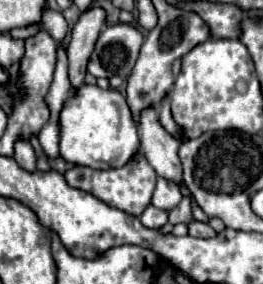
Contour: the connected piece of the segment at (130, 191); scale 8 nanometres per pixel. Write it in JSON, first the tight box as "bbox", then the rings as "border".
{"bbox":[65,152,157,216],"border":[[[137,152],[133,162],[121,170],[119,168],[115,168],[115,170],[93,170],[93,168],[85,168],[85,166],[75,166],[75,168],[65,172],[65,180],[69,180],[69,184],[73,188],[79,188],[79,190],[89,192],[95,198],[103,200],[107,206],[123,210],[131,216],[139,216],[151,204],[151,194],[155,190],[157,174],[149,166],[149,162],[143,158],[143,154]]]}

